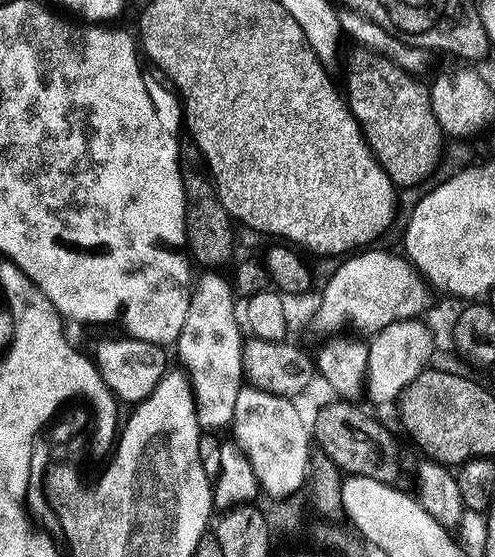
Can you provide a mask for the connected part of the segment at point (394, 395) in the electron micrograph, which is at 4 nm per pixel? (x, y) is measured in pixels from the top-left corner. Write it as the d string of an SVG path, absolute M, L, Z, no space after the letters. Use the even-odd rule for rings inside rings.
M418 319L396 322L374 335L370 341L365 392L373 403L379 406L396 403L402 392L430 367L430 360L435 352L435 340L423 323L424 321Z

